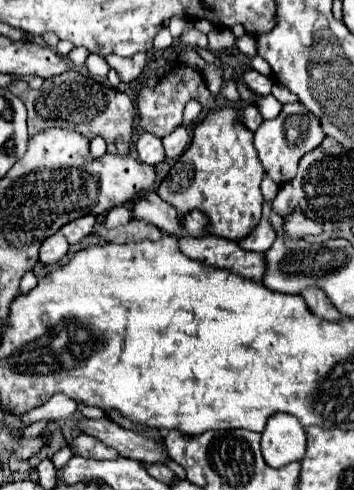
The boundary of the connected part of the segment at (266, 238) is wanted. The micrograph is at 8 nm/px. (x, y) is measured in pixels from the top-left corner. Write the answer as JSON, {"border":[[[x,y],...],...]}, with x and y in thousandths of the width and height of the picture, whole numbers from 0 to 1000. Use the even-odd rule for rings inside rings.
{"border":[[[749,418],[749,431],[743,431],[743,443],[737,443],[737,455],[726,459],[726,467],[715,467],[715,476],[698,484],[698,488],[681,488],[675,500],[686,508],[703,508],[703,512],[726,512],[726,516],[749,516],[766,496],[777,492],[777,480],[771,480],[771,463],[760,455],[760,431],[766,431],[766,418]]]}

